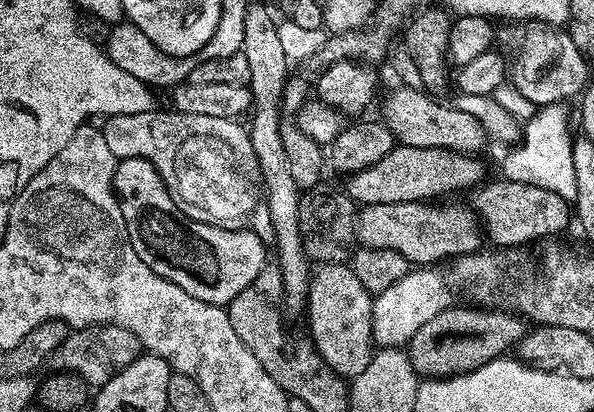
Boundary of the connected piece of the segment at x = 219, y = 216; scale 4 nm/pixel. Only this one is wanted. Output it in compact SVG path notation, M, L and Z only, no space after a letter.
M155 110L109 117L101 125L101 130L108 141L108 150L112 150L112 154L118 160L139 156L152 162L152 166L165 182L166 189L184 209L184 215L189 220L204 222L208 226L220 226L224 230L254 232L260 237L265 237L271 231L270 211L264 199L262 175L258 172L249 131L243 125L241 128L240 124L237 119L228 117Z

